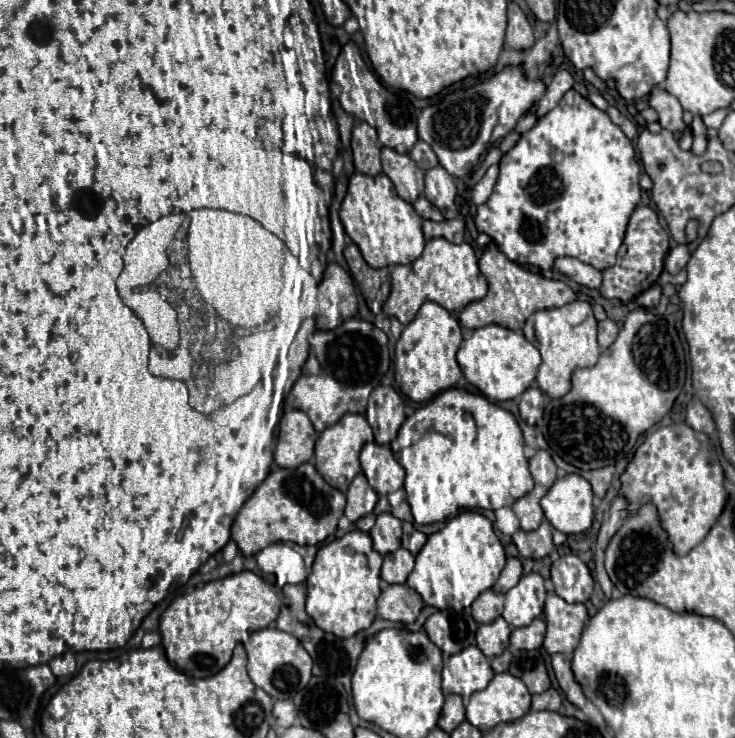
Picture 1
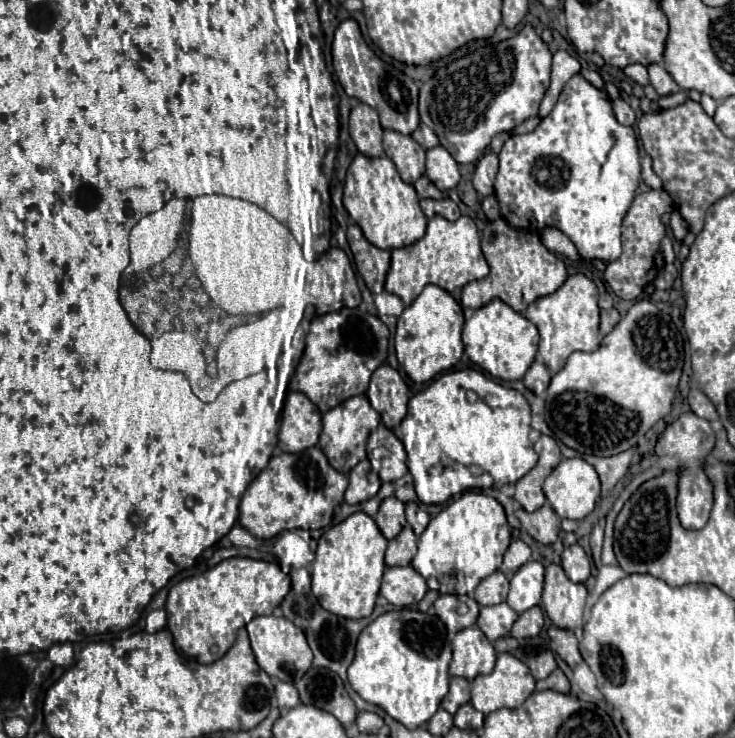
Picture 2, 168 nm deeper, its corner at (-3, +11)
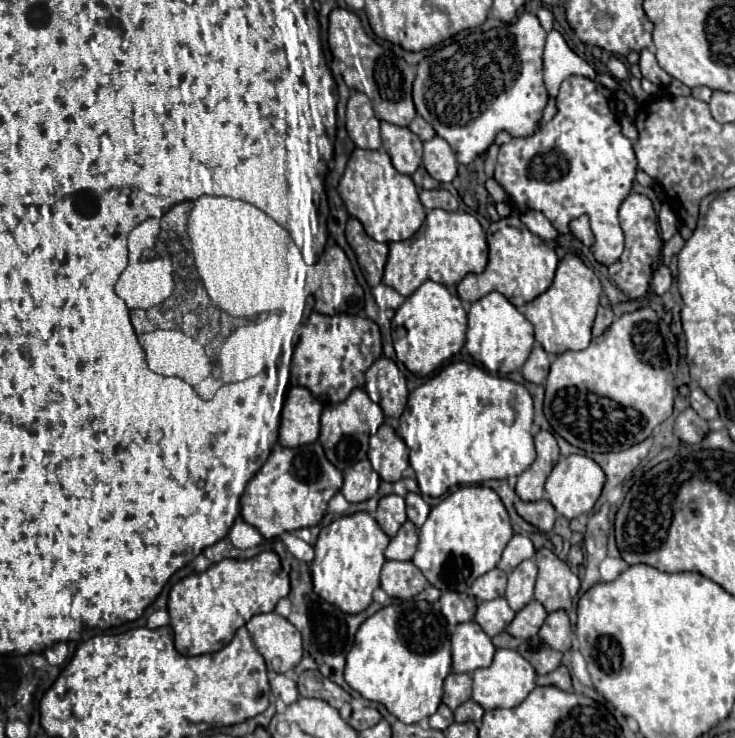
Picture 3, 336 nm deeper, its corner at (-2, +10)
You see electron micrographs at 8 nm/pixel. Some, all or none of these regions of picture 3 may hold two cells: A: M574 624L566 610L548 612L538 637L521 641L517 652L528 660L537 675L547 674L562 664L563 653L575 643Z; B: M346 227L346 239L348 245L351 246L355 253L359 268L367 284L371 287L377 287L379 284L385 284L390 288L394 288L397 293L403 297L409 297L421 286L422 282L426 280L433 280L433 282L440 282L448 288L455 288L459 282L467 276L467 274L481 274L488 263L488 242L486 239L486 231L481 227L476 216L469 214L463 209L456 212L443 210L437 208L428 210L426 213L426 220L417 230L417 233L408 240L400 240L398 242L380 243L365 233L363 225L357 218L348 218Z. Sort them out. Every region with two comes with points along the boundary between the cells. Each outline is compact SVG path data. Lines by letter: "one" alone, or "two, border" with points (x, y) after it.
A: two, border (538, 637), (554, 649), (563, 652)
B: two, border (388, 243), (387, 257), (381, 278), (382, 283)

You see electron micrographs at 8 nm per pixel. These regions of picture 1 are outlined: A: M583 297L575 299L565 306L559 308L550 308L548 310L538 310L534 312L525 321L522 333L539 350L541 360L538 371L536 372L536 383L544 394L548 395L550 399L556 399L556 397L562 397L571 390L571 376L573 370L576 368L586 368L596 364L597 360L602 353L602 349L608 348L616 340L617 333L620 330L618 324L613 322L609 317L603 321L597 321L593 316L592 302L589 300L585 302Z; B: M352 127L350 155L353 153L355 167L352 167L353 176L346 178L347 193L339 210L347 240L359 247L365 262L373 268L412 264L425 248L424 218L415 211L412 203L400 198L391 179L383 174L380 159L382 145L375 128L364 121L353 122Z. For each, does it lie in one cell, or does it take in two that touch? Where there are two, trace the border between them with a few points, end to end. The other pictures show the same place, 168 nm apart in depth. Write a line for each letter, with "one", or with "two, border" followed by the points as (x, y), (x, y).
A: two, border (598, 322), (597, 342), (602, 348)
B: two, border (353, 171), (356, 170), (368, 175), (375, 175), (381, 171)

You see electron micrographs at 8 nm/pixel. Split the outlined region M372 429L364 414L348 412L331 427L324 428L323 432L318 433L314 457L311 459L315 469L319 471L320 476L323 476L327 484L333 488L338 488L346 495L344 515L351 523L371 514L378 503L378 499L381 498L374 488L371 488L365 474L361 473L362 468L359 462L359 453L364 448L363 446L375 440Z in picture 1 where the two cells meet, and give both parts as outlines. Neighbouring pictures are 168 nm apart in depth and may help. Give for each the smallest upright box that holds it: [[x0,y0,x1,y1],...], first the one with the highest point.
[[311,412,375,495],[344,473,381,523]]

